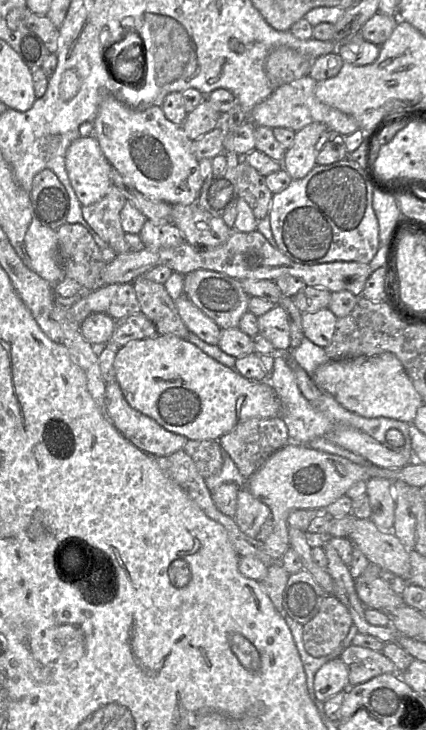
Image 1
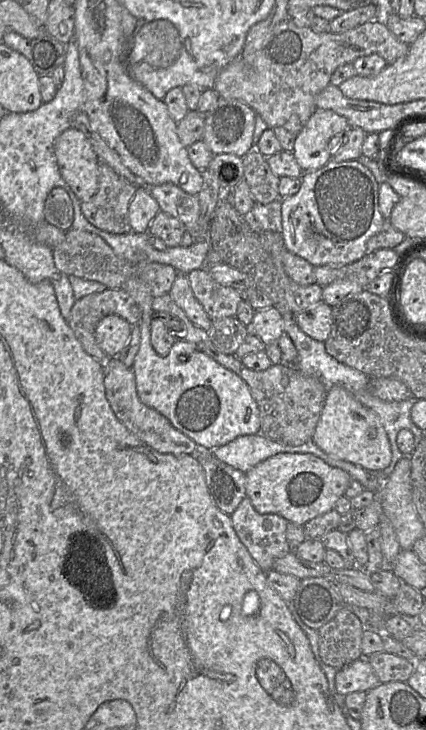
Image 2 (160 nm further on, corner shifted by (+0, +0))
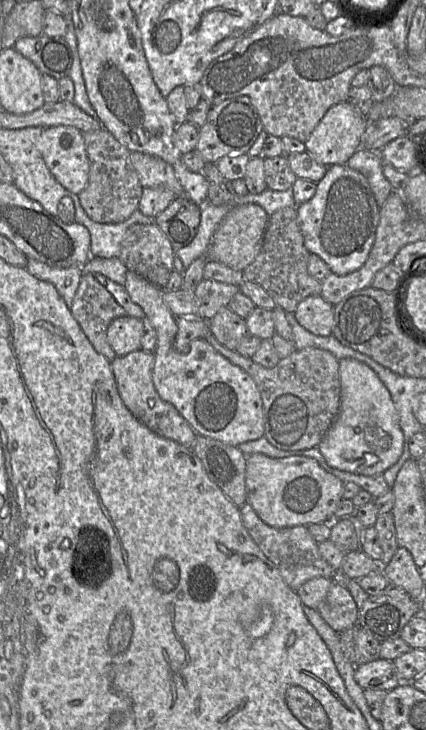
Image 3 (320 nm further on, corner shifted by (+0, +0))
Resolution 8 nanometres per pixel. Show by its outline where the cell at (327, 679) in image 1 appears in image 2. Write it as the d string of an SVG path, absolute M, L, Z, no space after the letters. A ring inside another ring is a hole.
M364 657L337 670L335 677L335 691L344 696L352 692L367 692L380 684L373 668Z

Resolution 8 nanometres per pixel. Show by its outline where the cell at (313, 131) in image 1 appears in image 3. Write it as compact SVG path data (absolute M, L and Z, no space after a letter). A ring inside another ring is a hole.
M351 101L335 104L325 113L310 137L304 142L306 152L317 163L327 167L346 164L350 157L361 148L361 138L368 124L366 109L362 105Z

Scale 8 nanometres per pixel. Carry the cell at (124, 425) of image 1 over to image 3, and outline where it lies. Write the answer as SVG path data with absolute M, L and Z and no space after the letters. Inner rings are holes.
M139 349L124 356L116 356L110 363L119 395L134 417L157 435L192 448L197 433L175 406L164 401L155 389L152 378L154 353Z

